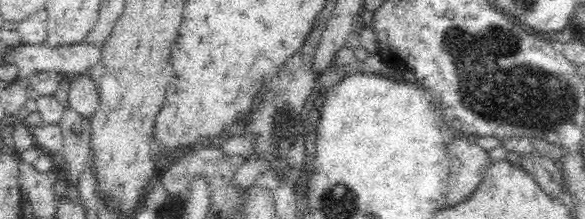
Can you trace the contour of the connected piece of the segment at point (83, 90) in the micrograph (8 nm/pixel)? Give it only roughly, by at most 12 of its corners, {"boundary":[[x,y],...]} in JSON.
{"boundary":[[75,75],[66,95],[70,108],[90,118],[97,110],[97,88]]}

